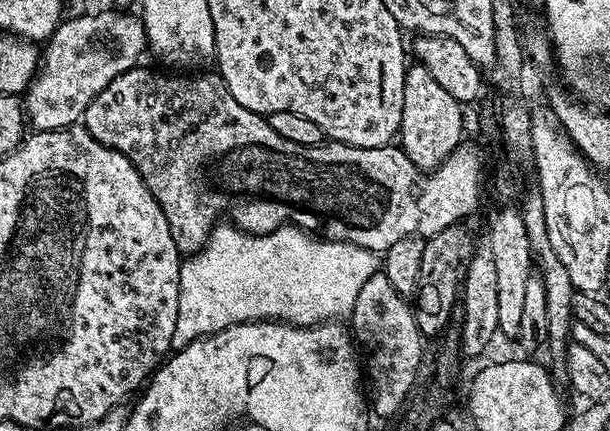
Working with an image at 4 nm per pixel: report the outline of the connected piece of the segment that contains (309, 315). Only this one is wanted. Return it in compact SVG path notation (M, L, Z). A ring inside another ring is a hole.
M219 224L207 237L207 244L202 250L190 255L180 265L179 268L179 311L177 312L177 328L173 328L171 344L175 350L183 350L191 342L196 342L198 338L206 338L208 334L216 334L230 326L236 326L242 322L257 322L260 320L278 320L280 322L290 322L292 326L317 326L332 320L343 320L348 317L357 304L357 292L365 285L365 280L373 276L381 266L380 259L376 251L366 250L357 244L348 242L329 242L319 236L312 236L305 230L300 230L298 226L283 226L279 230L274 230L268 234L247 234L231 224Z

